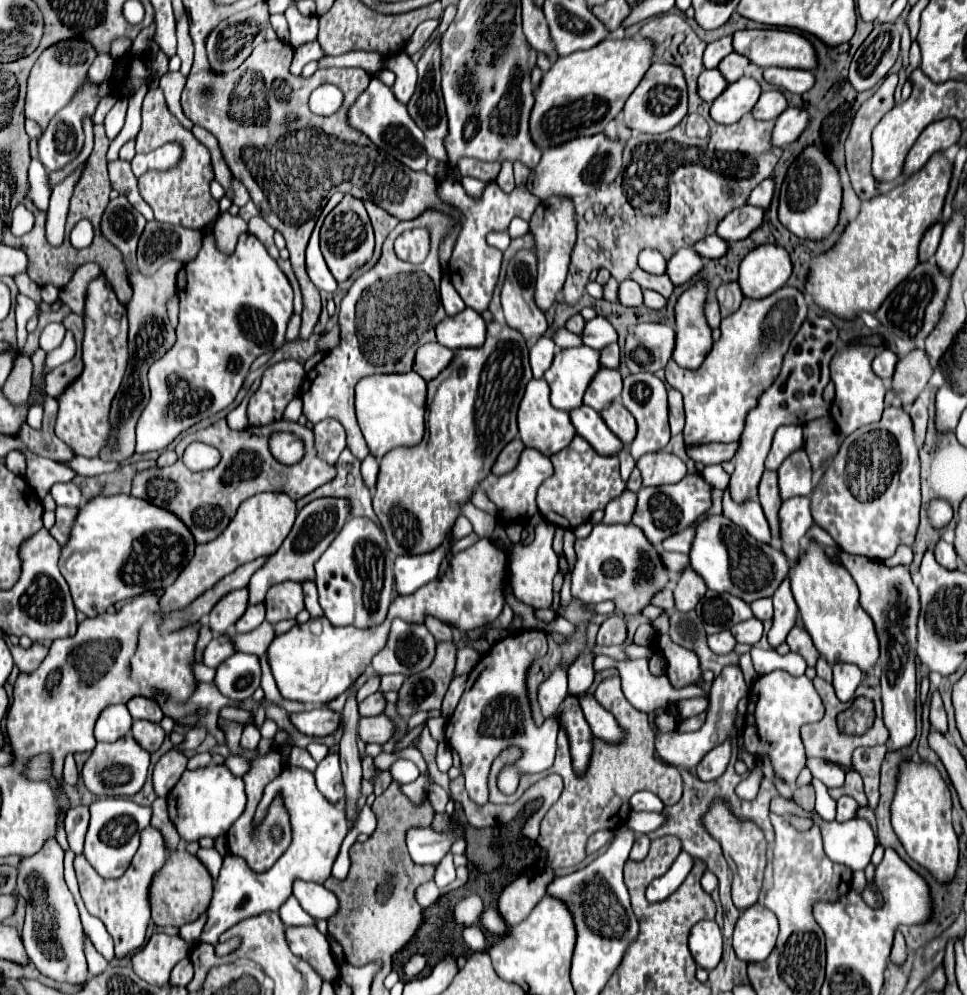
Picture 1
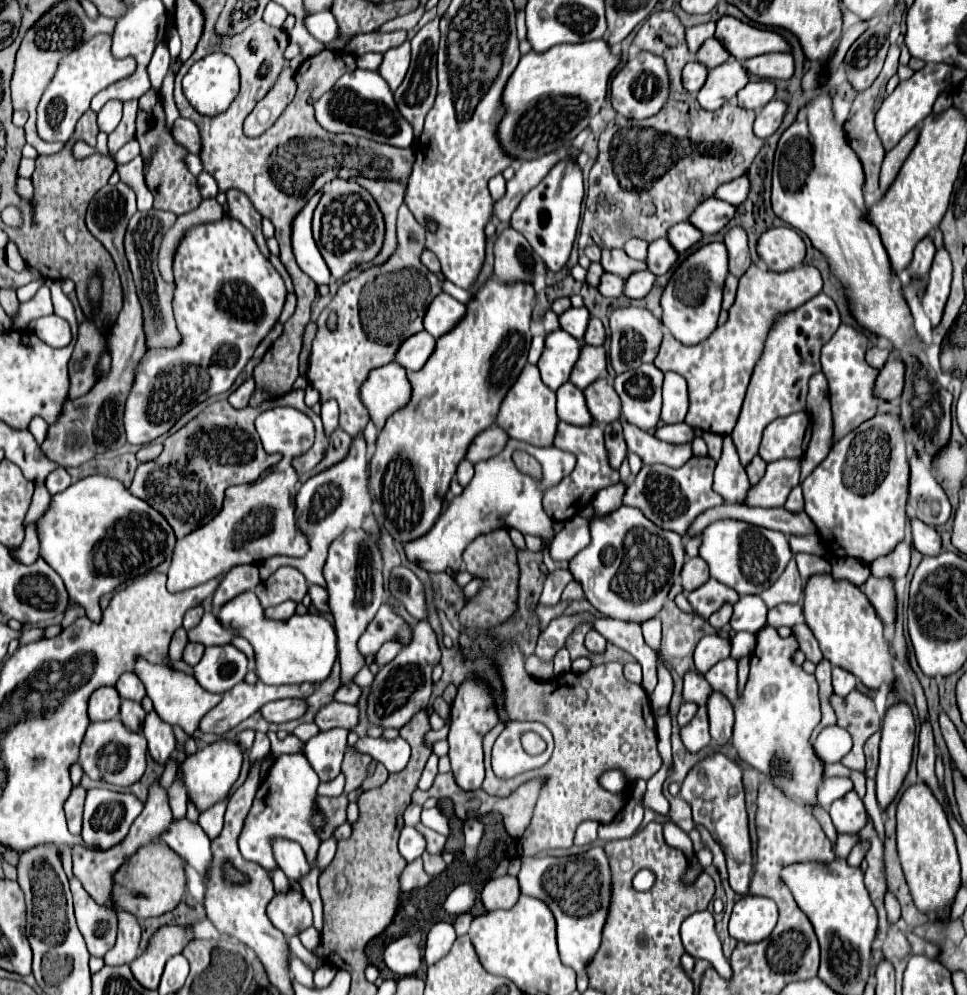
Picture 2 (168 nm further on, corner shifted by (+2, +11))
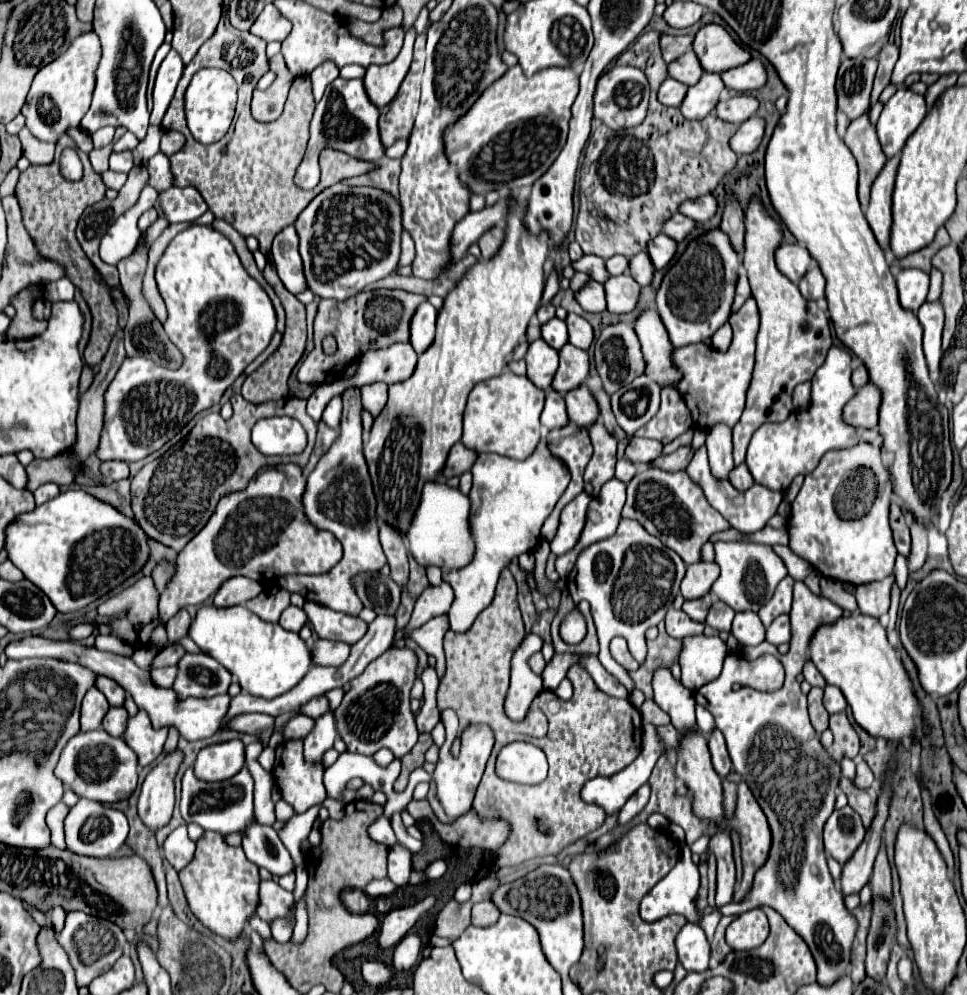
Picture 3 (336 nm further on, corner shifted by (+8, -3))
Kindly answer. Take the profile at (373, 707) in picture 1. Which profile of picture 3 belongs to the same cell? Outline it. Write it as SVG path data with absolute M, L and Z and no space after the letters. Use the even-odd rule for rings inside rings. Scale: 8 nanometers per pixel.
M320 696L316 700L308 700L308 704L304 704L304 708L300 708L300 714L310 716L310 718L318 718L318 716L322 716L328 710L330 710L328 708L328 700L324 696Z

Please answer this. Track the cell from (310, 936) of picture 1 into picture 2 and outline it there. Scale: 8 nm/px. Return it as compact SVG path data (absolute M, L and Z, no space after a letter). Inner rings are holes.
M292 890L288 896L272 898L268 918L286 938L292 938L312 926L312 908L298 890Z

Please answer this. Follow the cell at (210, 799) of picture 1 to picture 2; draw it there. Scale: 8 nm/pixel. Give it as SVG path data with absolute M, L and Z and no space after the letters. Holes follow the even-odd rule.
M218 740L214 744L208 744L206 748L200 748L196 754L186 756L186 760L180 766L182 782L188 790L188 800L194 802L198 812L208 810L210 806L228 800L242 766L242 748L232 740Z

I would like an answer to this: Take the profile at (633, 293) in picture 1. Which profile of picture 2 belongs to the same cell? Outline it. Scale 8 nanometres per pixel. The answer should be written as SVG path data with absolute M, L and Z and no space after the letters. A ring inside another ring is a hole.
M604 274L598 290L600 290L600 294L604 294L608 298L620 298L622 290L624 290L624 278L620 278L616 274Z

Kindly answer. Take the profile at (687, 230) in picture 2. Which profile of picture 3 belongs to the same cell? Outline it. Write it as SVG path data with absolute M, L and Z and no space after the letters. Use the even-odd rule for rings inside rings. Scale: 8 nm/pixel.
M660 234L660 236L656 236L656 238L652 238L652 240L648 242L646 252L648 252L648 256L652 258L652 266L654 266L656 270L662 270L662 268L666 268L668 262L674 258L674 254L676 254L676 242L674 242L672 238Z

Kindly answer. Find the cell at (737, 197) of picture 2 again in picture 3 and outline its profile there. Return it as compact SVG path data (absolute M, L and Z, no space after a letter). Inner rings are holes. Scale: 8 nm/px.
M708 194L708 196L696 198L696 200L688 200L688 202L680 204L678 212L684 214L684 216L688 216L694 222L706 222L706 220L710 220L714 216L716 208L718 208L718 204L716 204L714 196Z

